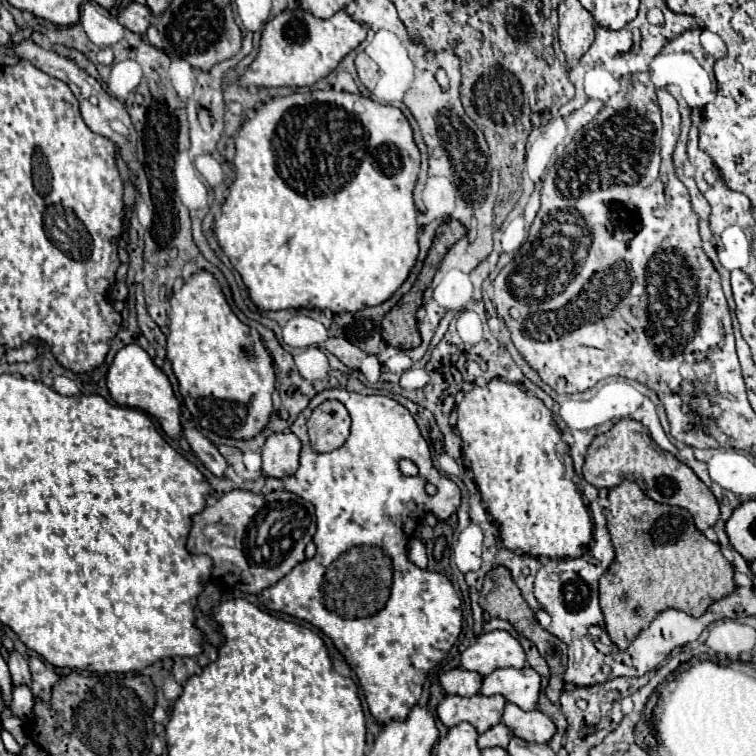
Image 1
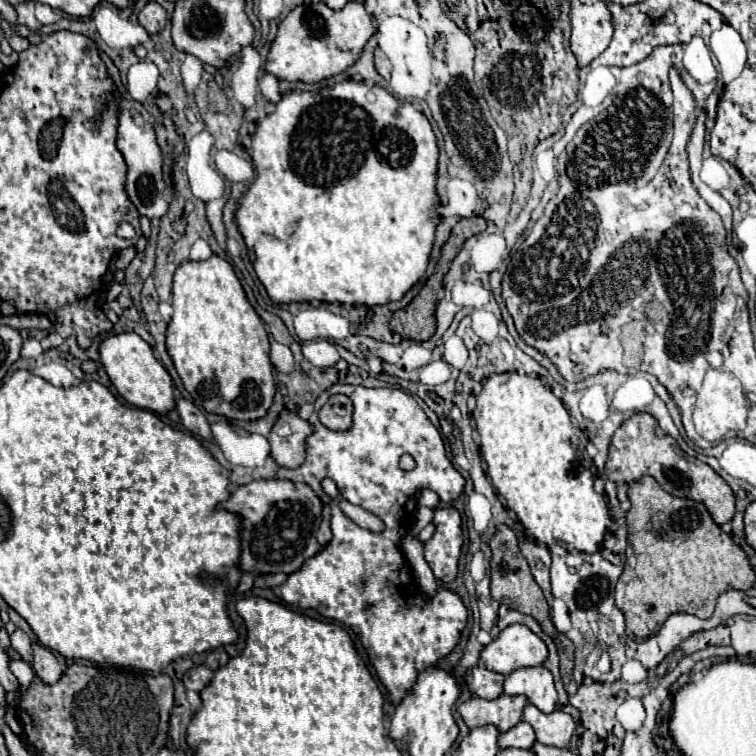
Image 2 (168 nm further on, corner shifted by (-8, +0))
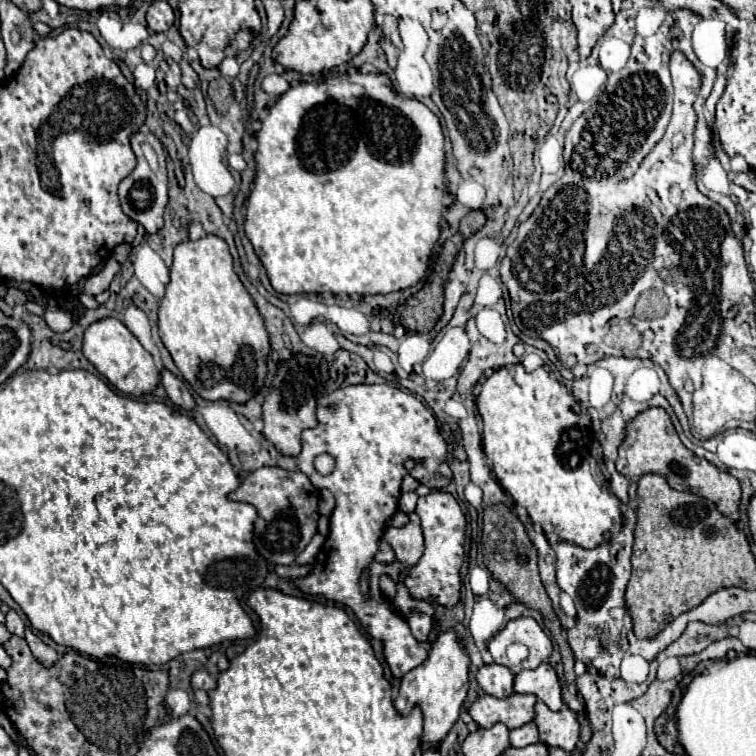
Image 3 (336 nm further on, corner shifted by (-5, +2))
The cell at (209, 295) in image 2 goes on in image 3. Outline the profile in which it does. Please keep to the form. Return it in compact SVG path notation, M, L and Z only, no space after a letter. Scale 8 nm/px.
M205 235L197 241L183 241L175 247L171 265L171 281L167 283L165 295L159 301L159 337L171 353L175 365L183 373L185 381L209 401L249 401L261 387L267 371L269 355L269 333L263 317L259 315L255 301L247 293L245 285L233 271L233 257L227 243L221 237Z

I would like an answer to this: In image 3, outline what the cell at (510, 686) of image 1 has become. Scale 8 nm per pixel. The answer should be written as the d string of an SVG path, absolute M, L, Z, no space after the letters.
M545 661L533 671L521 671L515 675L517 693L533 693L541 699L551 711L559 711L565 703L561 697L561 683L555 669Z

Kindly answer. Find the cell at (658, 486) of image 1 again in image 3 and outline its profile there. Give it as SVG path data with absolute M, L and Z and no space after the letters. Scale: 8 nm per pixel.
M649 407L647 411L639 413L627 425L625 439L619 447L617 471L631 479L641 477L645 473L657 473L657 475L665 477L667 483L677 491L691 491L701 497L707 497L709 501L713 501L719 507L719 511L723 515L733 515L739 509L739 501L741 501L739 481L733 475L719 471L707 459L701 459L693 451L689 451L681 443L675 427L671 423L671 417L663 407Z

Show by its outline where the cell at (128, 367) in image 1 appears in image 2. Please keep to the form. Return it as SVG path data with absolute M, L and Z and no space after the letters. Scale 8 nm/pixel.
M122 333L122 335L112 335L112 337L104 339L100 343L100 361L106 369L112 385L120 393L120 397L126 399L130 405L154 411L162 417L166 417L176 407L174 383L172 383L170 373L154 357L152 347L136 333Z

